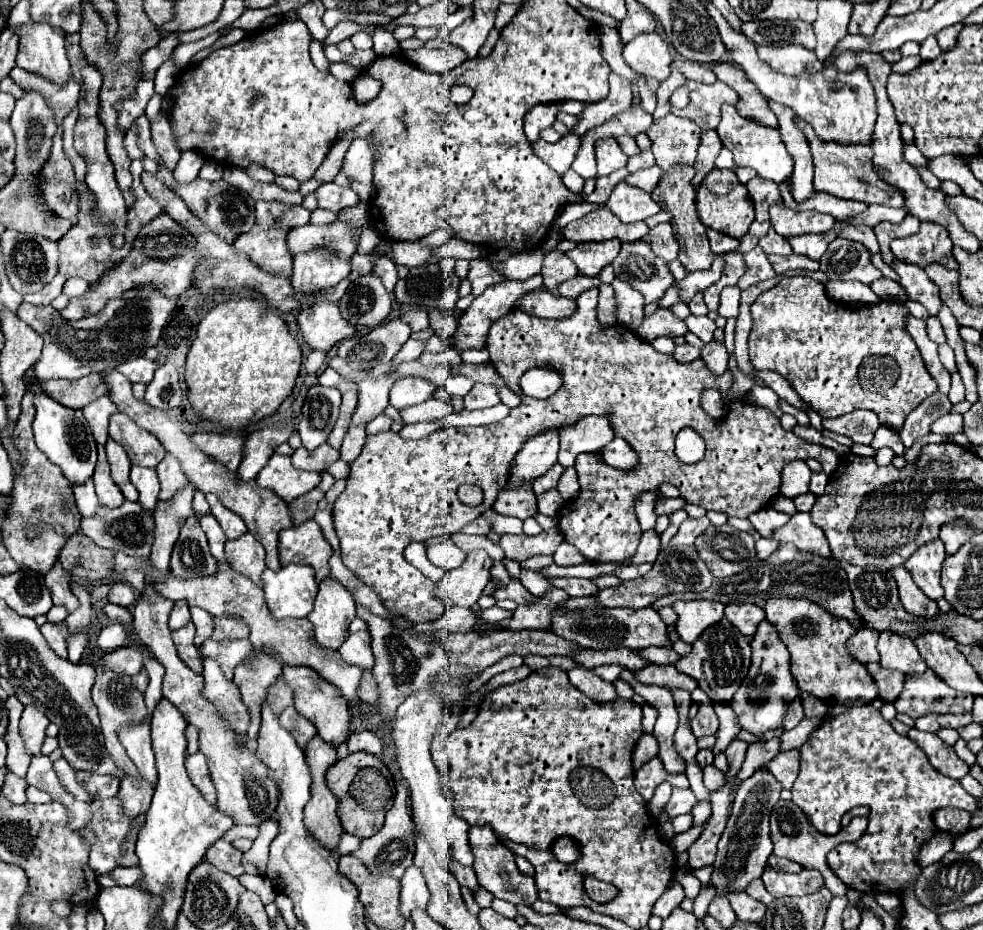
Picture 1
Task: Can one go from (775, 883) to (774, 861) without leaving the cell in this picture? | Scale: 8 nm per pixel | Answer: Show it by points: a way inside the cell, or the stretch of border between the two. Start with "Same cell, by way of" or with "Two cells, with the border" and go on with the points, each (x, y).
Two cells, with the border (769, 865), (772, 868), (775, 868), (776, 870), (785, 873), (800, 873), (803, 869)

